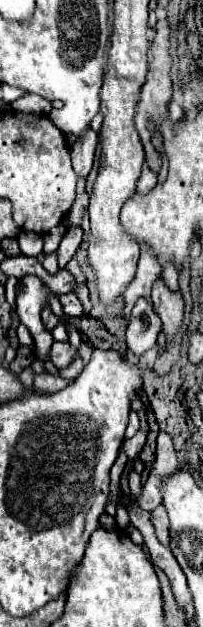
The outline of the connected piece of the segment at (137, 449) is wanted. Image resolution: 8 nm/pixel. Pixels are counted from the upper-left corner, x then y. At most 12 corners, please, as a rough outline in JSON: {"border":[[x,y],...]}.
{"border":[[140,430],[130,440],[124,440],[122,448],[128,458],[142,452],[146,434]]}

